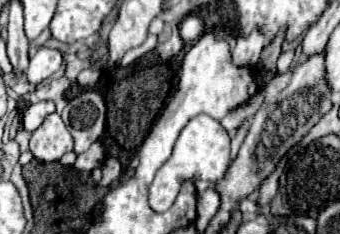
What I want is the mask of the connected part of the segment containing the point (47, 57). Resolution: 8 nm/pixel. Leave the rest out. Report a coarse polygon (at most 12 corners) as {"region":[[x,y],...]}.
{"region":[[39,47],[31,57],[27,79],[41,83],[59,71],[61,51]]}

